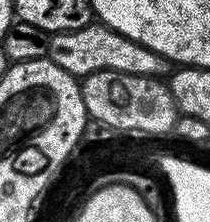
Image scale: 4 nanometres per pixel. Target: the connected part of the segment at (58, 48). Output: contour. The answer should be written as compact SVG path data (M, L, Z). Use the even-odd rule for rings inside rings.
M98 22L69 33L53 34L50 37L49 61L59 65L59 68L63 68L76 78L101 70L131 72L132 75L163 78L170 75L175 68L169 58L139 45L138 42L131 41L130 38Z

